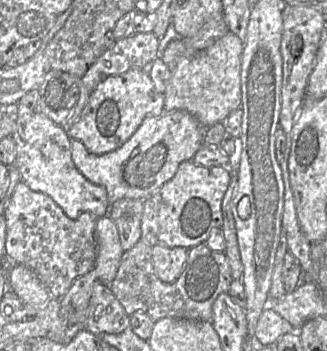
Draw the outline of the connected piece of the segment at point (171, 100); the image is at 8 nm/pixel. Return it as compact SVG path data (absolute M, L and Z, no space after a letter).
M228 32L213 45L193 57L183 56L181 38L169 42L161 58L171 71L164 93L164 112L184 110L195 117L204 128L224 123L228 115L241 108L241 64L244 42Z

